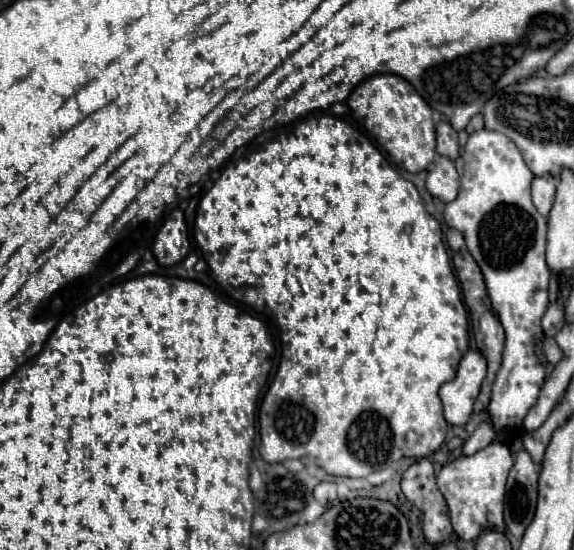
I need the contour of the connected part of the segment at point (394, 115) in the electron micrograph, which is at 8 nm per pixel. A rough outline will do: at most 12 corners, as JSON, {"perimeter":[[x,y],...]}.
{"perimeter":[[401,76],[355,86],[347,106],[397,166],[435,158],[431,108]]}

